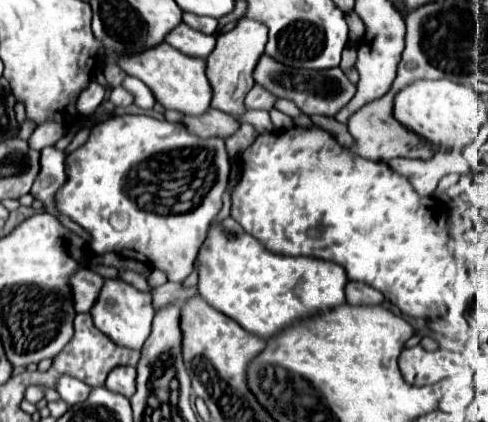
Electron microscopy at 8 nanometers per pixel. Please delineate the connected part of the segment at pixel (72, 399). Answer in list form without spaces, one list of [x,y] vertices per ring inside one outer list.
[[[63,376],[63,378],[59,378],[57,392],[61,394],[63,402],[67,402],[69,406],[75,406],[75,404],[81,404],[81,402],[87,400],[87,396],[91,392],[91,386],[87,386],[85,382],[81,382],[77,378]]]

